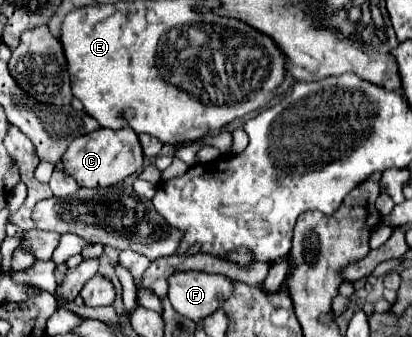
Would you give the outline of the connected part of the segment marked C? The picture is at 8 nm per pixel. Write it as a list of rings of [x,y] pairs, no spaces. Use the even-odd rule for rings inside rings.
[[[97,129],[85,137],[73,139],[63,155],[63,171],[71,175],[81,187],[111,187],[125,181],[143,167],[143,151],[133,129]]]

